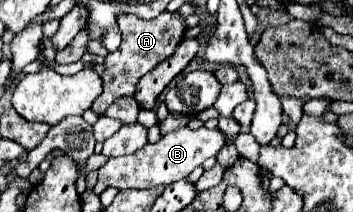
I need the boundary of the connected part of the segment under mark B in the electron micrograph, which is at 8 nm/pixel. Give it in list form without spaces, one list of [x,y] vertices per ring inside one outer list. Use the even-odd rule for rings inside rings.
[[[179,127],[171,133],[167,133],[165,137],[161,137],[157,143],[145,145],[143,149],[139,149],[133,155],[107,159],[107,163],[99,169],[99,181],[107,183],[109,187],[115,187],[115,189],[139,189],[139,191],[157,187],[157,185],[171,185],[179,179],[185,179],[205,159],[215,157],[225,143],[227,143],[227,137],[217,127],[215,129]]]

